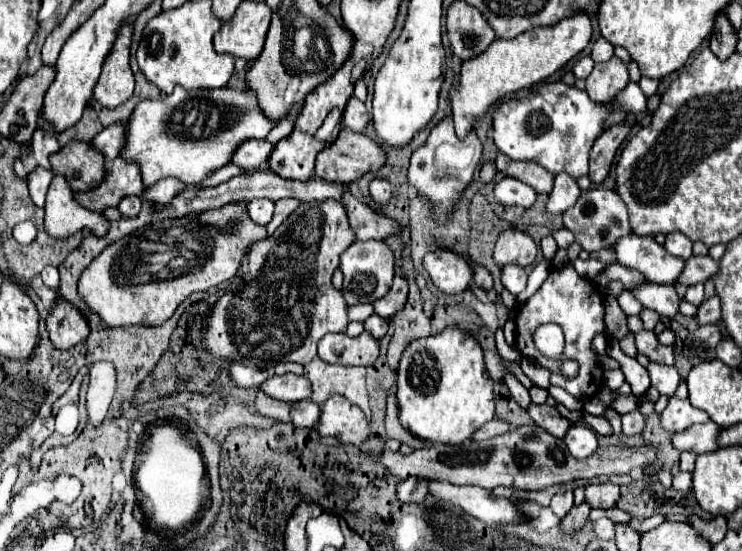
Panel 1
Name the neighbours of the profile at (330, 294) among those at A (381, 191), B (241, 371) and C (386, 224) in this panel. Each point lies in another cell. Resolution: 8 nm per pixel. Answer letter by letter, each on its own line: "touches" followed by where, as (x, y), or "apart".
A: apart
B: touches (252, 365)
C: touches (348, 219)

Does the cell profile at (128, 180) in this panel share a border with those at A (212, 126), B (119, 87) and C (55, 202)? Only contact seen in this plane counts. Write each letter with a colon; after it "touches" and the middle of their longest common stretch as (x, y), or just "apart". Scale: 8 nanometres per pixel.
A: touches (139, 168)
B: apart
C: touches (85, 205)

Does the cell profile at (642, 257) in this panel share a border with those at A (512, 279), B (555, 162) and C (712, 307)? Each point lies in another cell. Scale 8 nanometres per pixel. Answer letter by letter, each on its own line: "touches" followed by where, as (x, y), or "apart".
A: apart
B: apart
C: apart

